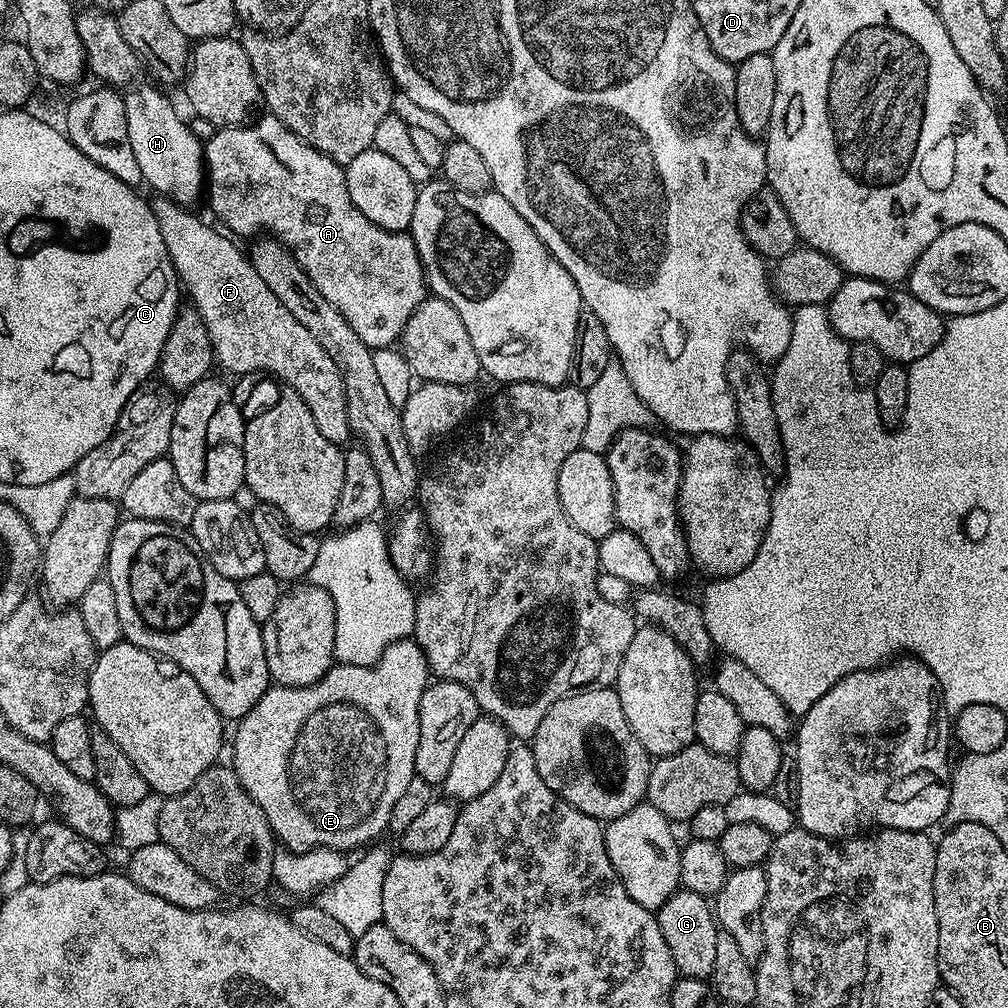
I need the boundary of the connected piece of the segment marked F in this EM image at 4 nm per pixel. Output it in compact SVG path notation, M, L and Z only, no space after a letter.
M157 195L155 199L151 201L152 213L158 222L158 230L162 230L162 242L166 242L166 250L187 299L188 296L192 299L189 300L191 307L195 308L210 334L215 363L233 372L236 378L252 376L256 372L273 372L284 386L299 394L302 402L306 402L306 410L314 414L314 422L324 437L330 438L330 442L335 444L347 445L350 433L346 418L346 390L342 386L342 374L338 366L334 366L334 358L330 358L330 354L326 354L322 345L308 333L306 326L302 326L302 322L298 322L298 318L294 318L294 314L290 314L290 310L286 310L286 306L274 298L270 286L258 278L258 270L254 270L248 261L245 249L240 249L236 245L239 243L231 235L225 234L219 227L211 228L206 221L199 220L192 210L185 210L167 196Z

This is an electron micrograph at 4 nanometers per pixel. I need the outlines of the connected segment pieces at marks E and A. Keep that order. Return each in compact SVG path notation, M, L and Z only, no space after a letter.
M409 638L391 644L377 664L350 666L336 662L322 679L310 686L301 688L269 687L268 691L262 694L262 698L258 698L254 707L239 720L235 725L236 737L233 740L231 737L230 740L230 748L232 744L230 767L242 782L246 794L250 794L250 798L254 798L254 802L262 810L262 814L266 814L266 822L270 822L272 835L287 851L299 854L308 852L311 848L349 850L348 848L361 847L360 849L363 849L375 841L372 840L375 836L385 835L390 820L390 810L394 808L394 802L398 802L398 798L406 792L410 782L416 776L416 754L418 752L418 734L420 733L418 706L422 702L422 694L427 690L429 683L430 673L426 658L415 639Z
M264 114L257 124L251 124L219 129L214 138L204 144L206 200L208 196L213 214L233 237L255 237L264 233L273 240L282 241L302 270L306 270L318 294L350 322L350 330L354 330L368 348L393 347L403 337L410 314L414 314L426 298L424 267L411 235L407 231L383 229L366 218L351 201L345 169L298 138L298 134L288 129L277 116Z

